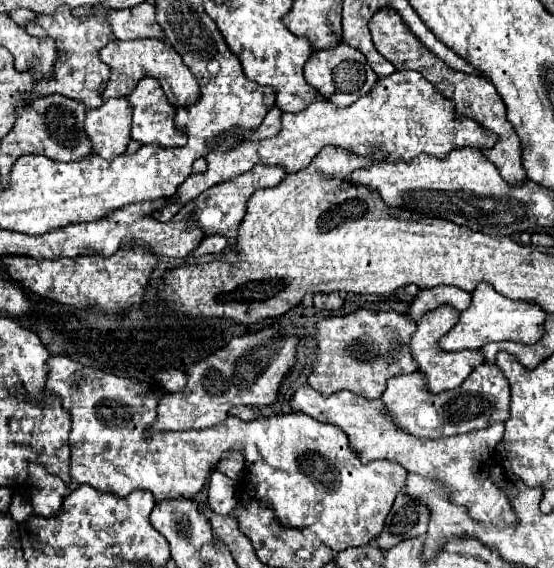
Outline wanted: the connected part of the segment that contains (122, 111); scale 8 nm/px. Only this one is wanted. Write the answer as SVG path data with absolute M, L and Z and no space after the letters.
M125 97L109 99L101 107L85 109L85 133L93 145L93 153L113 159L125 153L131 137L131 107Z

